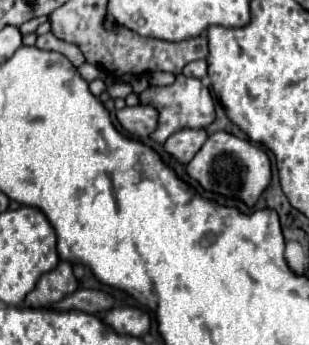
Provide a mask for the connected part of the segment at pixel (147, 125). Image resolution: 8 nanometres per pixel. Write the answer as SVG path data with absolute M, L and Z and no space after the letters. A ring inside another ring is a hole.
M136 105L136 107L124 107L116 113L118 123L136 137L148 137L158 123L158 113L152 107Z

